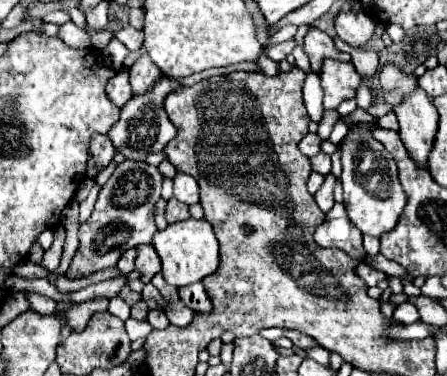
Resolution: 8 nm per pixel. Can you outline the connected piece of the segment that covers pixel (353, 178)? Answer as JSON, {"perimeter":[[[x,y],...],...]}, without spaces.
{"perimeter":[[[356,129],[342,145],[342,185],[344,185],[344,207],[350,221],[362,231],[362,235],[382,237],[390,233],[402,217],[406,207],[406,193],[398,179],[398,169],[384,145],[370,137],[372,129]]]}

